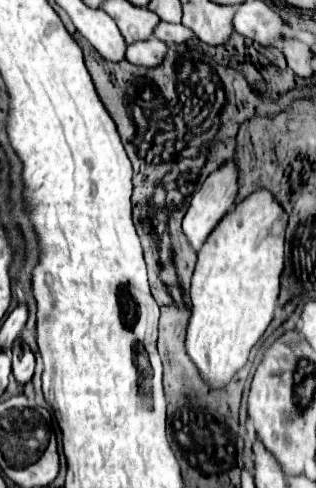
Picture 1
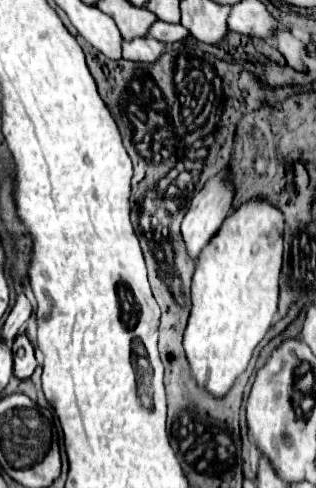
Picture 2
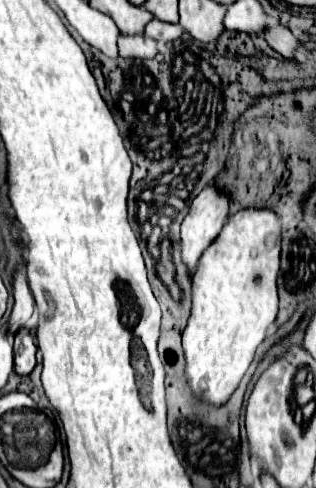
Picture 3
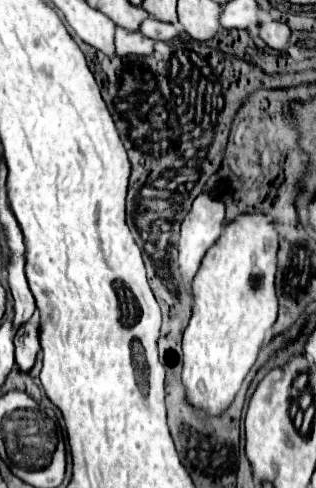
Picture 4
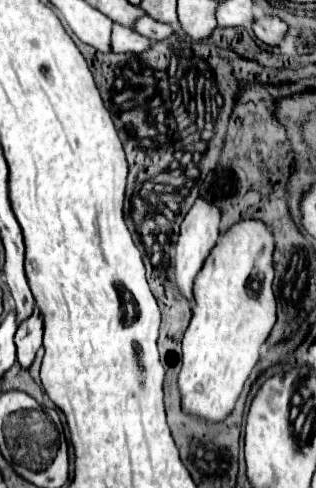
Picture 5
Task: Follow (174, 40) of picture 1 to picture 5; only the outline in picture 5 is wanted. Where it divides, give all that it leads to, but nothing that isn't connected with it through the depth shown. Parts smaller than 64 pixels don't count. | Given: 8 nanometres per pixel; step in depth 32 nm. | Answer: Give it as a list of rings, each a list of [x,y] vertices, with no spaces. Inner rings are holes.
[[[144,16],[144,18],[140,18],[136,22],[136,32],[140,32],[142,36],[158,42],[158,40],[170,38],[174,34],[174,26],[164,24],[164,22],[158,22],[158,20],[150,18],[150,16]]]

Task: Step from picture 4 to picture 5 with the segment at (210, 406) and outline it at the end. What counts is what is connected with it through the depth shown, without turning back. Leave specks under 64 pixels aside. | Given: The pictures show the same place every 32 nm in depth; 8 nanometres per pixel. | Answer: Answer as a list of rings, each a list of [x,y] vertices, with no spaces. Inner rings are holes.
[[[240,220],[216,242],[202,272],[194,280],[194,308],[190,326],[184,332],[182,352],[184,364],[180,372],[182,408],[196,416],[212,422],[222,422],[234,408],[246,378],[260,358],[260,346],[266,342],[276,322],[276,296],[272,290],[274,280],[274,232],[262,220]]]

